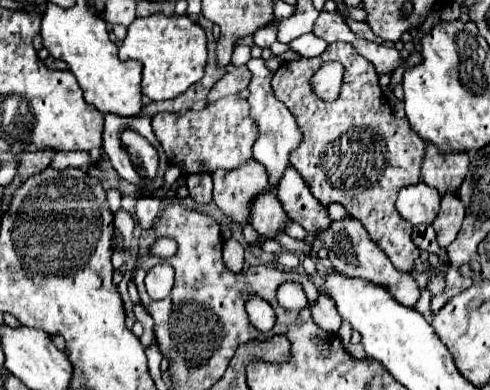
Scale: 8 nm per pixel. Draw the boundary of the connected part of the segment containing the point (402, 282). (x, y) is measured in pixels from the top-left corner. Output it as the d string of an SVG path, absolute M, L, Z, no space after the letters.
M343 218L343 220L333 220L329 224L329 228L321 230L315 234L315 240L321 242L327 250L329 250L329 260L333 264L333 268L345 276L353 276L353 278L365 278L371 280L375 284L381 284L385 288L389 288L389 292L403 304L403 306L415 306L417 298L419 298L419 286L413 280L411 274L399 274L389 258L385 258L383 250L369 238L365 226L357 220L357 218Z

